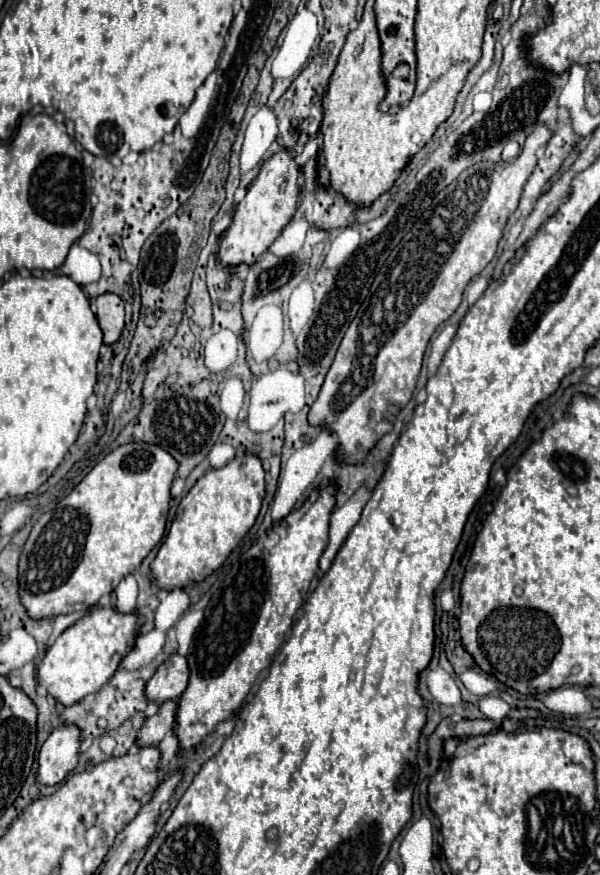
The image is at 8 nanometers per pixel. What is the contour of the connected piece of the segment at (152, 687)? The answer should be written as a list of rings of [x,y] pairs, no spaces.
[[[171,655],[167,661],[161,663],[161,667],[153,673],[153,677],[147,681],[145,697],[147,701],[163,703],[163,701],[177,701],[187,687],[189,681],[189,669],[187,659],[181,655]]]

